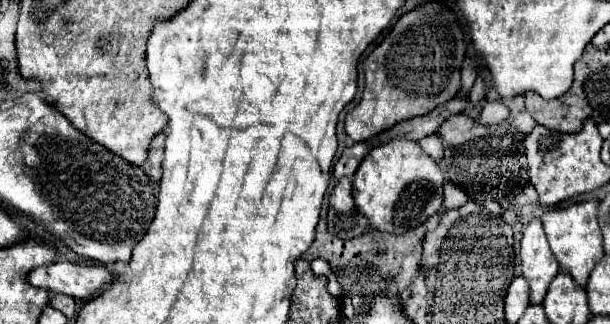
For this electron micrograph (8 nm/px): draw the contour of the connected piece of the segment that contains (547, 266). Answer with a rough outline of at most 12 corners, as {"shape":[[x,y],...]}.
{"shape":[[540,218],[526,226],[520,246],[530,302],[540,304],[560,264]]}

